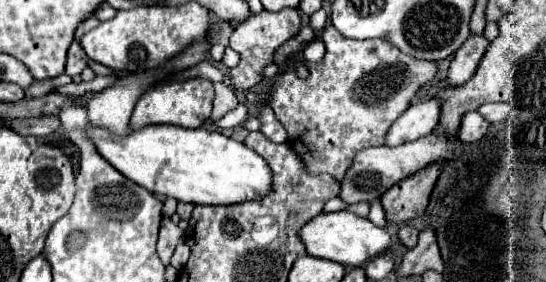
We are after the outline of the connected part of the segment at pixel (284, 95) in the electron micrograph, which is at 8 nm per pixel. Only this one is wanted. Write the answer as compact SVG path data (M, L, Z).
M327 25L321 37L327 49L325 57L315 65L299 61L309 71L305 79L301 79L295 73L291 61L269 89L269 105L273 107L277 121L287 129L289 145L301 157L301 163L307 169L307 173L329 173L333 175L335 181L341 183L357 151L365 147L383 145L385 135L393 125L393 121L409 107L419 87L423 87L435 77L437 63L417 61L415 57L401 53L395 45L381 39L365 39L365 41L347 39L333 25Z

